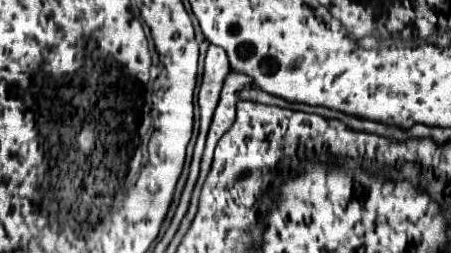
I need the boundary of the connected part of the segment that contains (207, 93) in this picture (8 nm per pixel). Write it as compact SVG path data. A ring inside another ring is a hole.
M210 45L206 59L204 59L204 75L202 75L202 85L198 93L198 103L200 103L200 127L210 127L212 113L218 105L220 89L224 85L224 77L230 71L226 51L222 47Z

